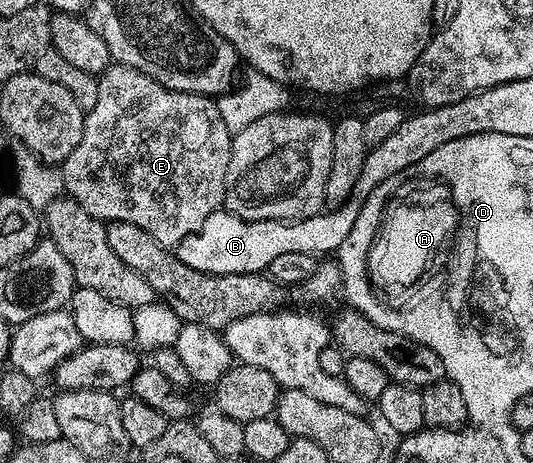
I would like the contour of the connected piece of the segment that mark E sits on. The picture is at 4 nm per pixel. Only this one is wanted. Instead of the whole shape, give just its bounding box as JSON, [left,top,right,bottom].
[59,63,233,249]

